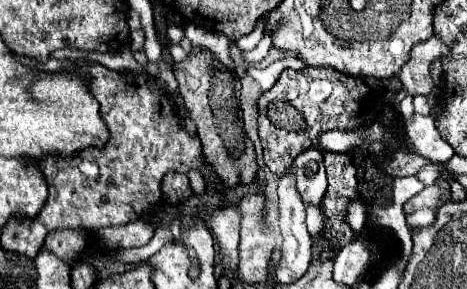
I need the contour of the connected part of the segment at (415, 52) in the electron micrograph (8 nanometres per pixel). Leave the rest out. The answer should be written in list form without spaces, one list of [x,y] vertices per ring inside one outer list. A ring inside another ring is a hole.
[[[436,35],[430,41],[418,43],[412,49],[408,63],[402,67],[398,75],[408,95],[416,97],[416,95],[428,95],[432,91],[434,83],[430,79],[428,67],[436,57],[442,57],[442,55],[444,55],[444,45]]]

